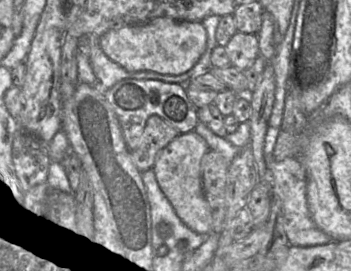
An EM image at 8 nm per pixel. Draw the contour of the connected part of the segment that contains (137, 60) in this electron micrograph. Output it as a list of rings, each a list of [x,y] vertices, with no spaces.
[[[156,18],[141,24],[111,29],[98,39],[104,54],[128,72],[154,71],[180,75],[191,70],[207,48],[207,32],[201,22]]]

